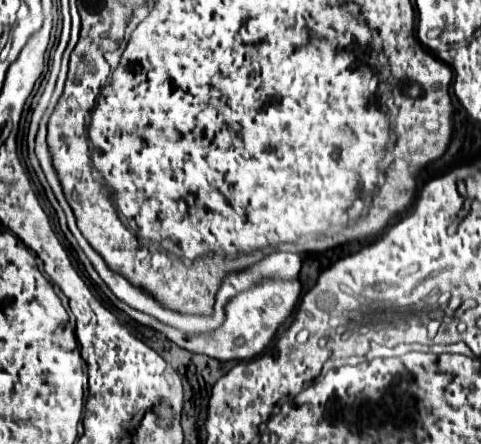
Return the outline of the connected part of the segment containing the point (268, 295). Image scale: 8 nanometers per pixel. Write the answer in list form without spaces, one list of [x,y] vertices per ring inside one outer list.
[[[99,277],[95,281],[103,289],[103,293],[111,299],[111,303],[115,307],[119,307],[121,311],[125,311],[137,323],[153,327],[155,331],[163,333],[169,341],[179,345],[181,349],[187,349],[191,353],[203,353],[203,355],[209,355],[219,361],[229,361],[229,359],[245,361],[245,359],[253,359],[255,355],[259,355],[275,337],[279,325],[291,315],[291,311],[295,309],[297,301],[299,301],[299,293],[301,293],[301,285],[297,279],[263,279],[261,283],[253,285],[251,289],[245,289],[243,293],[237,293],[229,303],[225,303],[225,321],[221,327],[217,327],[211,333],[203,333],[203,335],[183,335],[183,331],[179,331],[175,327],[167,327],[165,323],[159,323],[155,317],[151,317],[143,311],[135,311],[133,307],[127,307],[125,303],[119,303],[119,299],[115,299],[113,291]]]

